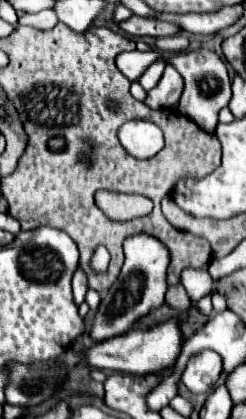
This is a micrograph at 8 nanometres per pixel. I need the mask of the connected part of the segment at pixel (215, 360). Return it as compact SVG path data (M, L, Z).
M201 351L191 357L187 363L187 369L181 377L181 383L191 391L191 393L207 393L213 389L221 375L221 359L215 351Z

